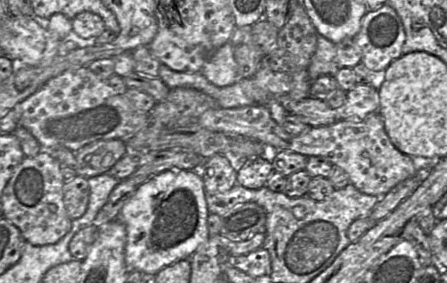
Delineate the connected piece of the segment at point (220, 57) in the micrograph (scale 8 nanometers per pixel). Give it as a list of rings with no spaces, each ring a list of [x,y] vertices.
[[[231,42],[221,46],[204,65],[201,73],[217,87],[234,84],[238,79],[238,65],[235,61]]]

